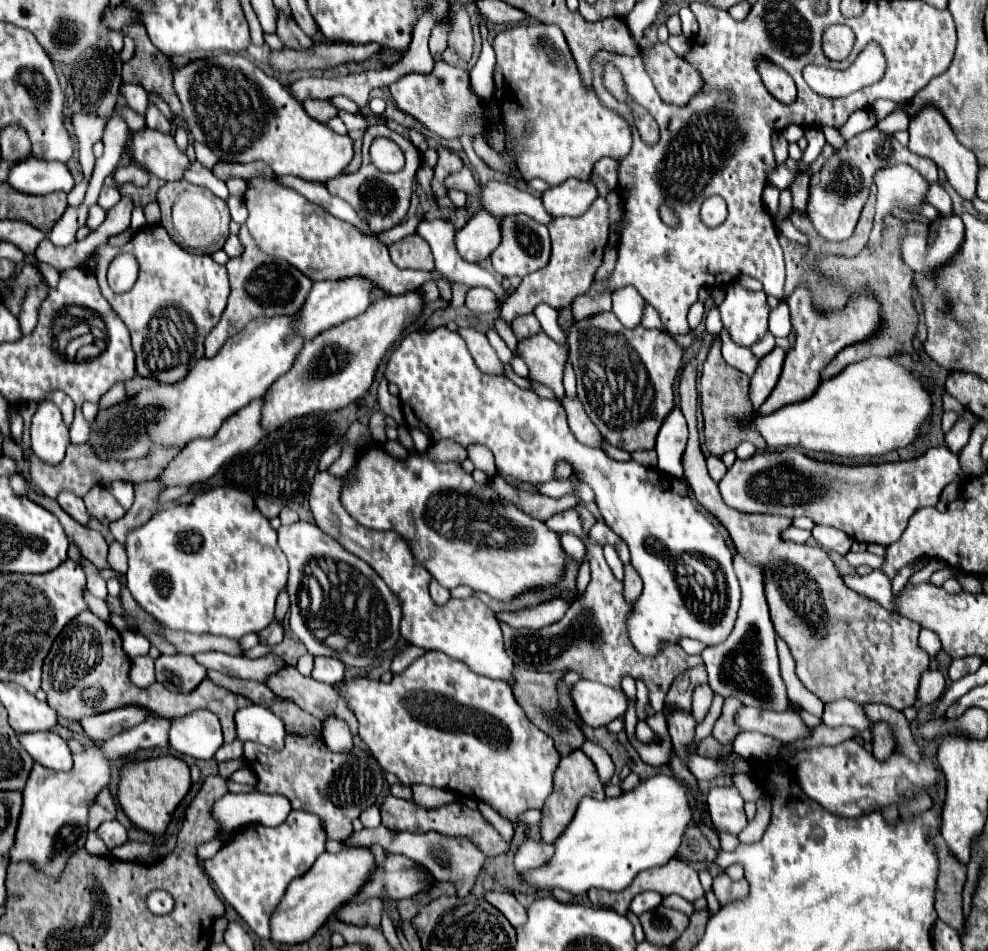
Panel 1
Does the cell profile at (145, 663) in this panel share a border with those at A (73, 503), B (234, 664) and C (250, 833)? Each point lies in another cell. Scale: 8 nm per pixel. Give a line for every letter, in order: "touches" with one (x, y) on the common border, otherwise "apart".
A: apart
B: apart
C: apart

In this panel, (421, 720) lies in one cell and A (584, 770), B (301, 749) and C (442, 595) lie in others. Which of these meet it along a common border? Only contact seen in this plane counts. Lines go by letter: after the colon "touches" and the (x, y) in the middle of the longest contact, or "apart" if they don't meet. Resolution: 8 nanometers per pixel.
A: touches (552, 782)
B: touches (371, 753)
C: apart

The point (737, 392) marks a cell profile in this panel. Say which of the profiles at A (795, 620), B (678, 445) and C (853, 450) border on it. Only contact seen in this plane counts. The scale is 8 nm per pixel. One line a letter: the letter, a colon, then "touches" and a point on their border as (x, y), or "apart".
A: touches (698, 393)
B: apart
C: touches (756, 430)

